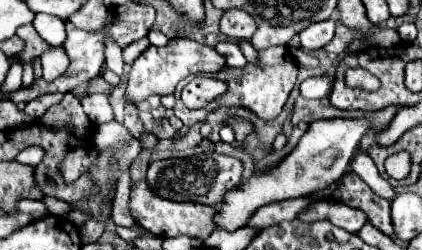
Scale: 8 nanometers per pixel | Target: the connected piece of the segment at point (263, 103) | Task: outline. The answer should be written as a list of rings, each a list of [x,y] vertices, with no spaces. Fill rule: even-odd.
[[[284,46],[260,50],[258,54],[260,54],[260,64],[262,64],[262,66],[246,64],[242,70],[224,68],[224,70],[212,74],[214,78],[222,80],[222,82],[228,86],[228,92],[226,92],[220,100],[210,102],[210,104],[204,108],[204,112],[190,112],[188,108],[184,108],[182,114],[178,114],[178,116],[180,116],[184,122],[188,122],[188,120],[190,120],[190,122],[198,122],[198,120],[204,120],[208,112],[218,110],[218,106],[242,106],[242,108],[254,112],[254,114],[256,114],[258,118],[262,118],[264,122],[274,120],[274,118],[282,112],[282,108],[284,108],[284,104],[286,104],[292,88],[294,88],[298,66],[296,66],[296,62],[292,60],[292,56],[288,54],[288,50],[286,50]],[[192,114],[194,114],[194,118],[192,118]],[[196,114],[202,114],[202,118],[196,118]]]

